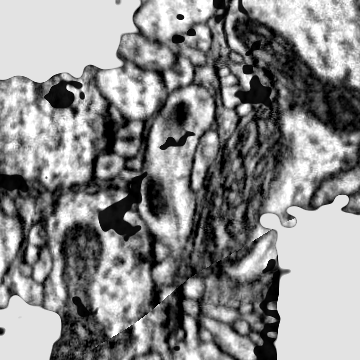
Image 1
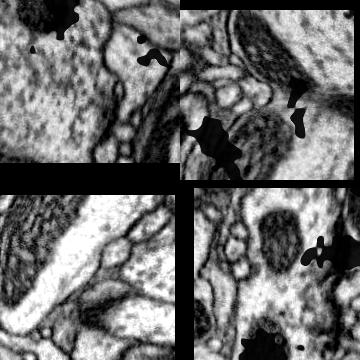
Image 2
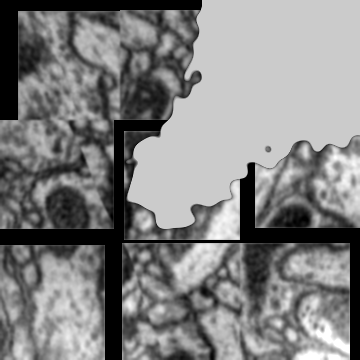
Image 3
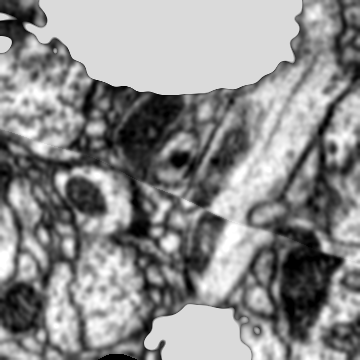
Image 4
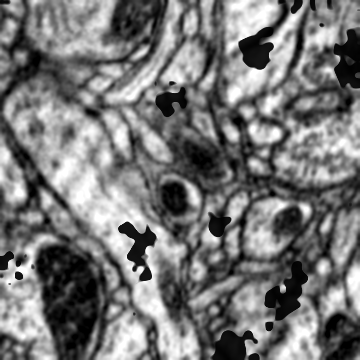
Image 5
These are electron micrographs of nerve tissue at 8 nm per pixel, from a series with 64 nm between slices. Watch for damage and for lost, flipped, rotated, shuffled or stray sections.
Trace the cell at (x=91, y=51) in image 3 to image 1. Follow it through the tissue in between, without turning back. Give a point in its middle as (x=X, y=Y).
(x=136, y=93)

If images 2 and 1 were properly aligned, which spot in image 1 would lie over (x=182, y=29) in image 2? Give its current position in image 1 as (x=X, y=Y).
(x=177, y=30)

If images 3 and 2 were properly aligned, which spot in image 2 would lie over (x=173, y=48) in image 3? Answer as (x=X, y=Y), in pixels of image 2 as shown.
(x=207, y=81)

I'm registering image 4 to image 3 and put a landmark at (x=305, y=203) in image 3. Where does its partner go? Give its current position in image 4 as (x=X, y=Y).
(x=310, y=235)

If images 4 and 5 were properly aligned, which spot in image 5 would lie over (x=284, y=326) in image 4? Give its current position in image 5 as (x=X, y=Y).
(x=87, y=342)

